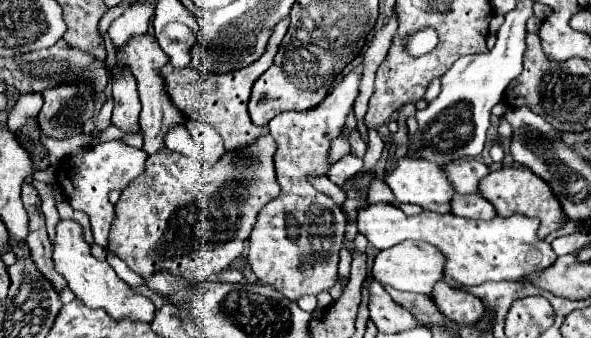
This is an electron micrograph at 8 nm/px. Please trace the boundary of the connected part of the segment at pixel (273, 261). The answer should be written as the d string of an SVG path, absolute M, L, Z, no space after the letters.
M364 62L358 64L320 104L302 112L280 112L270 120L270 134L278 150L274 154L280 196L260 210L256 226L248 238L248 262L256 278L274 286L288 300L328 290L338 278L338 250L344 242L346 216L326 194L318 192L308 174L330 170L330 142L340 136L346 116L358 96Z

